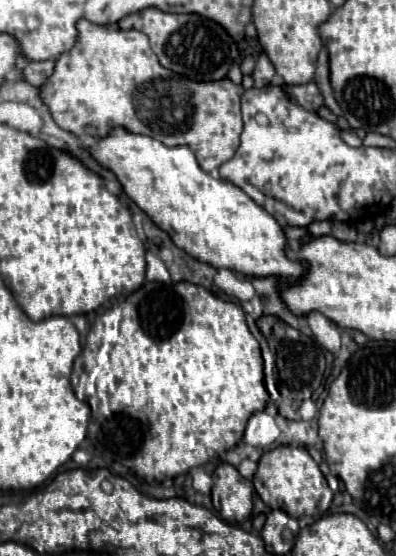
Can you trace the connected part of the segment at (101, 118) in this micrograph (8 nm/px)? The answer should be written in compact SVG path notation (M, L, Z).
M79 20L77 24L77 42L71 50L67 50L65 54L61 54L57 60L55 60L55 72L49 76L49 80L39 86L39 94L43 98L43 102L47 104L47 108L51 110L51 116L53 120L67 132L75 134L75 136L105 136L113 126L125 126L129 132L137 132L137 134L147 134L159 142L163 142L165 146L177 146L177 144L185 144L189 146L197 160L199 160L199 166L205 170L205 172L211 172L215 168L219 168L223 162L227 162L235 150L239 148L239 136L241 136L241 130L243 130L243 120L241 120L241 112L239 112L239 100L241 100L241 94L243 94L243 86L237 86L233 84L229 78L225 80L219 80L219 82L191 82L187 78L181 78L177 76L175 72L163 68L155 56L155 52L151 50L151 44L149 44L149 38L143 34L143 32L137 32L137 30L111 30L107 26L99 26L99 24L93 24L89 20Z

